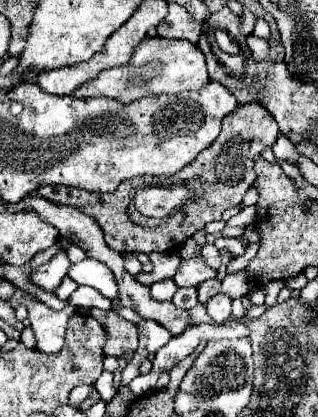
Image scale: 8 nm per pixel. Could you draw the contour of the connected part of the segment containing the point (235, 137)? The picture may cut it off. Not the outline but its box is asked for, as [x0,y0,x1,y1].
[36,103,278,255]

